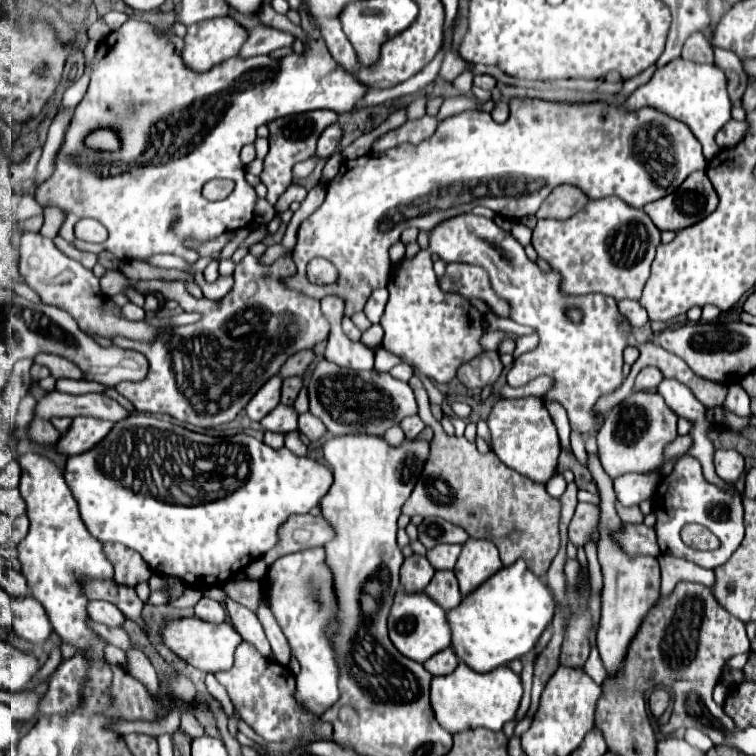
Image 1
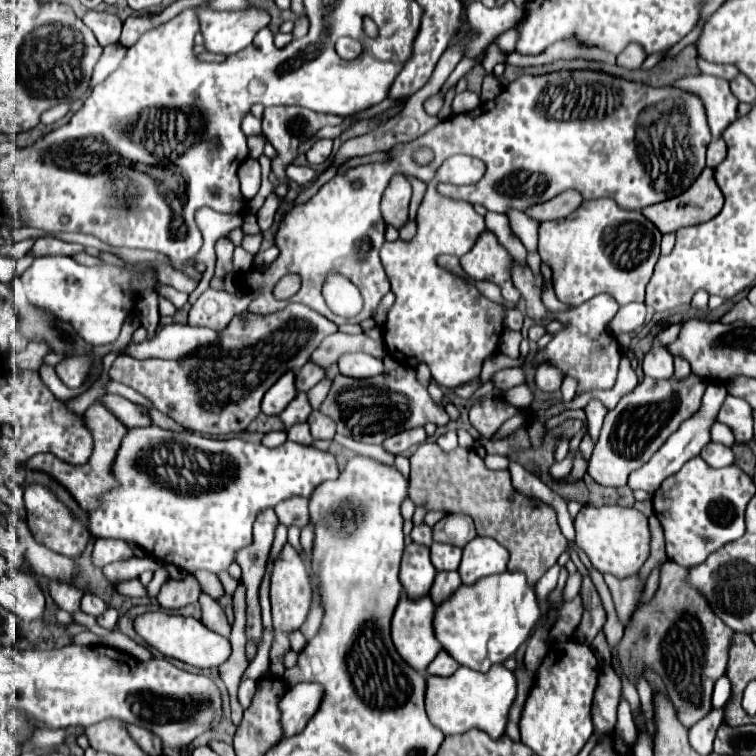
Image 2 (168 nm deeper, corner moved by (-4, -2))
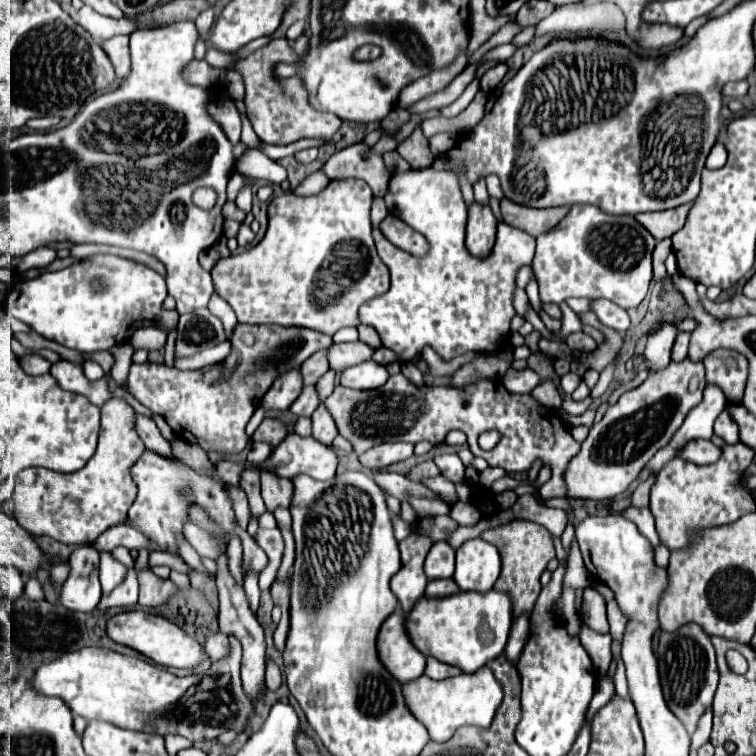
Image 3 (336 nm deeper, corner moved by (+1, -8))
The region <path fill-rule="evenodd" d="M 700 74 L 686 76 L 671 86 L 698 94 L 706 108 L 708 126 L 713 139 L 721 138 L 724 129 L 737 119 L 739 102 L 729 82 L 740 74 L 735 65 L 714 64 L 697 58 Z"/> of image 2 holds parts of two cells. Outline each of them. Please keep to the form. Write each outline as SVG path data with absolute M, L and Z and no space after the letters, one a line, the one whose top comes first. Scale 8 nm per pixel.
M697 58L697 62L701 73L713 75L714 77L723 78L728 82L731 82L732 79L735 79L737 75L740 74L739 69L737 69L735 65L714 64L704 61L700 58Z
M700 73L679 79L671 86L702 98L713 139L721 138L724 129L737 119L739 102L725 79Z

